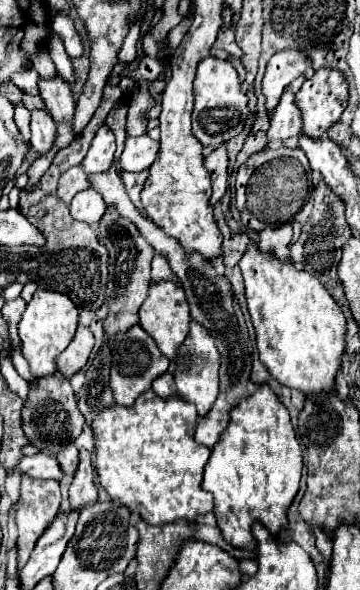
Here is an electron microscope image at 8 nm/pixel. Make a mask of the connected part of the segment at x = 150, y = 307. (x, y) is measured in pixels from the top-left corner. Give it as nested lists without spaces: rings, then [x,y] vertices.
[[[153,280],[151,286],[149,286],[149,296],[147,296],[147,300],[143,302],[143,306],[139,310],[139,318],[141,318],[139,320],[141,328],[157,342],[159,350],[169,360],[173,360],[177,346],[185,340],[185,336],[189,332],[189,320],[191,320],[183,288],[177,282],[155,282]]]

